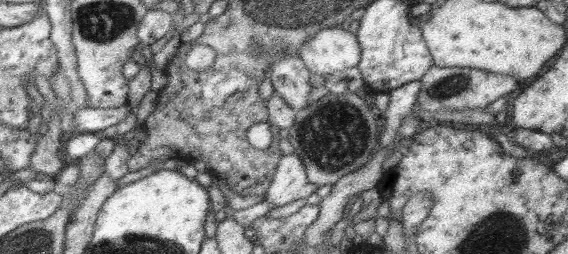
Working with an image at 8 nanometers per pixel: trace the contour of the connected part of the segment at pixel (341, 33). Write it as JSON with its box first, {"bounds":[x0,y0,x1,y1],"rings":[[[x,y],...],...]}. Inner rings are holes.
{"bounds":[297,26,360,76],"rings":[[[339,26],[324,27],[300,45],[297,55],[311,73],[324,76],[346,67],[356,67],[360,47],[349,30]]]}

